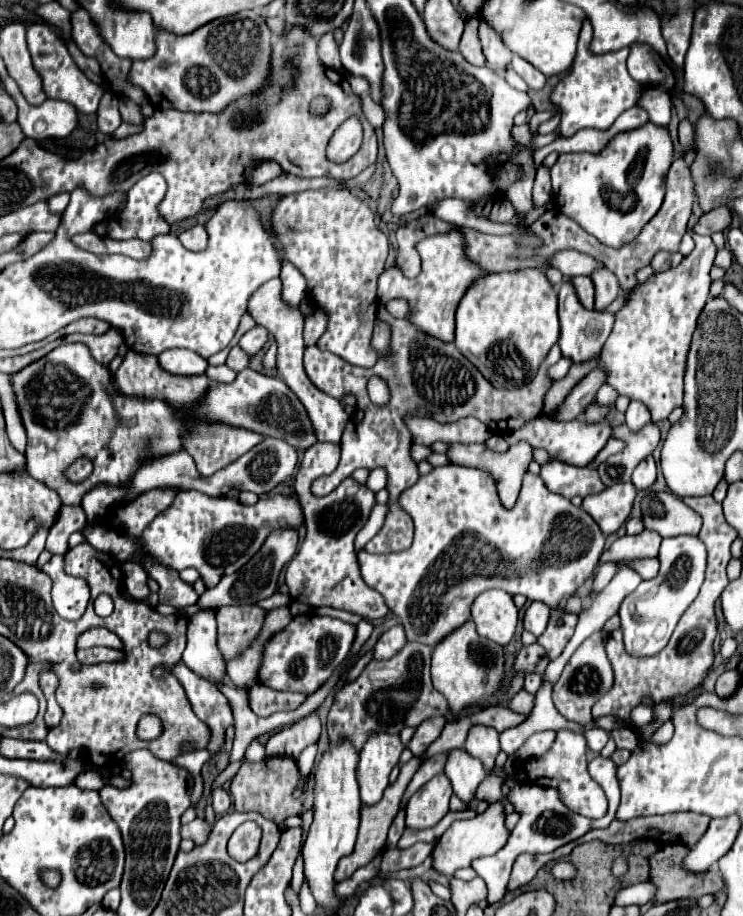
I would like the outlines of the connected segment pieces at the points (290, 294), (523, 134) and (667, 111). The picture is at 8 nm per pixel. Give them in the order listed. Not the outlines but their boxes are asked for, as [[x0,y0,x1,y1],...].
[[281,251,305,305],[511,123,533,145],[637,87,671,125]]

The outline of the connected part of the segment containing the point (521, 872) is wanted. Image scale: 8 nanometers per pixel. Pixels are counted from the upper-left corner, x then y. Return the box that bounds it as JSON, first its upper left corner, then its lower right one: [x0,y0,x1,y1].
[509,845,573,889]

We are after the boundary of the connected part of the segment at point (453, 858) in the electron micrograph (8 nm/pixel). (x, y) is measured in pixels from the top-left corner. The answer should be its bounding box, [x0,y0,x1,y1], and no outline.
[433,800,509,875]

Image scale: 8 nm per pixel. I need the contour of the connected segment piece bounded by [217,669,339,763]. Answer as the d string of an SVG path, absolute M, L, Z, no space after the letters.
M339 669L333 673L333 677L317 691L313 693L299 709L295 711L281 711L281 713L275 713L267 719L261 719L257 717L245 703L245 693L241 689L231 689L226 685L217 685L217 688L229 697L231 705L233 705L233 713L235 713L235 743L233 743L233 749L231 749L231 763L235 761L241 761L243 755L245 755L245 749L249 745L249 741L253 737L259 737L267 731L273 731L277 727L287 727L289 723L293 721L299 721L301 717L305 717L307 713L313 713L323 701L325 697L335 689L335 681L339 679Z

